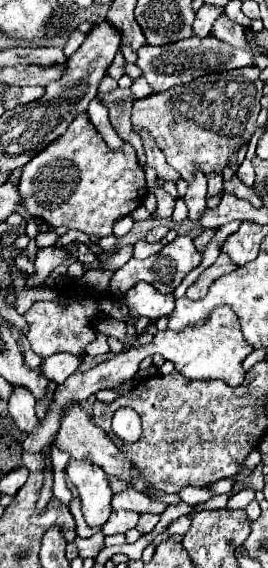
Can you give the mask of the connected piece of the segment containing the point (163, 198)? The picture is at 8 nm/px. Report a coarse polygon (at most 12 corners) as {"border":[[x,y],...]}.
{"border":[[146,170],[148,190],[156,196],[158,206],[154,218],[170,218],[174,198],[156,186],[154,170]]}

